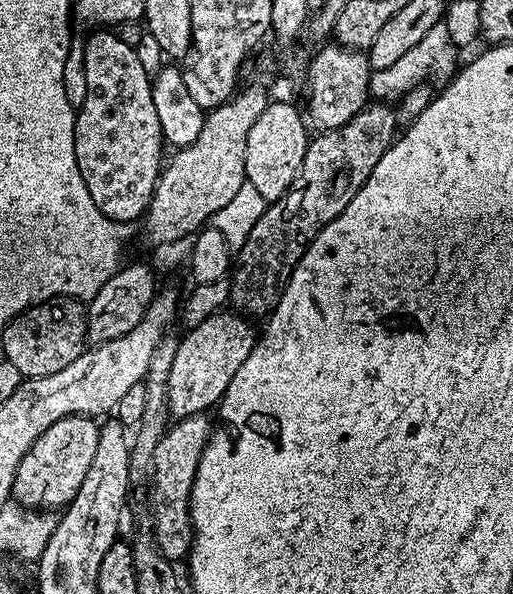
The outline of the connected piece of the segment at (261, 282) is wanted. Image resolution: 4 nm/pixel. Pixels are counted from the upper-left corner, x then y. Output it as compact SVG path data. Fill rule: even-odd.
M385 101L370 102L362 111L355 113L355 117L347 121L347 125L339 129L321 131L318 139L317 136L310 138L303 165L291 189L282 199L276 199L274 203L266 206L263 217L255 221L255 229L251 229L247 241L236 252L235 266L231 271L231 303L240 314L246 317L265 317L272 312L281 299L281 294L285 291L285 286L288 285L305 248L328 223L335 221L335 217L343 213L343 209L347 209L347 205L351 205L351 197L355 197L355 193L363 189L367 177L371 177L375 165L379 165L379 157L387 153L399 131L397 115L389 107L392 106Z

